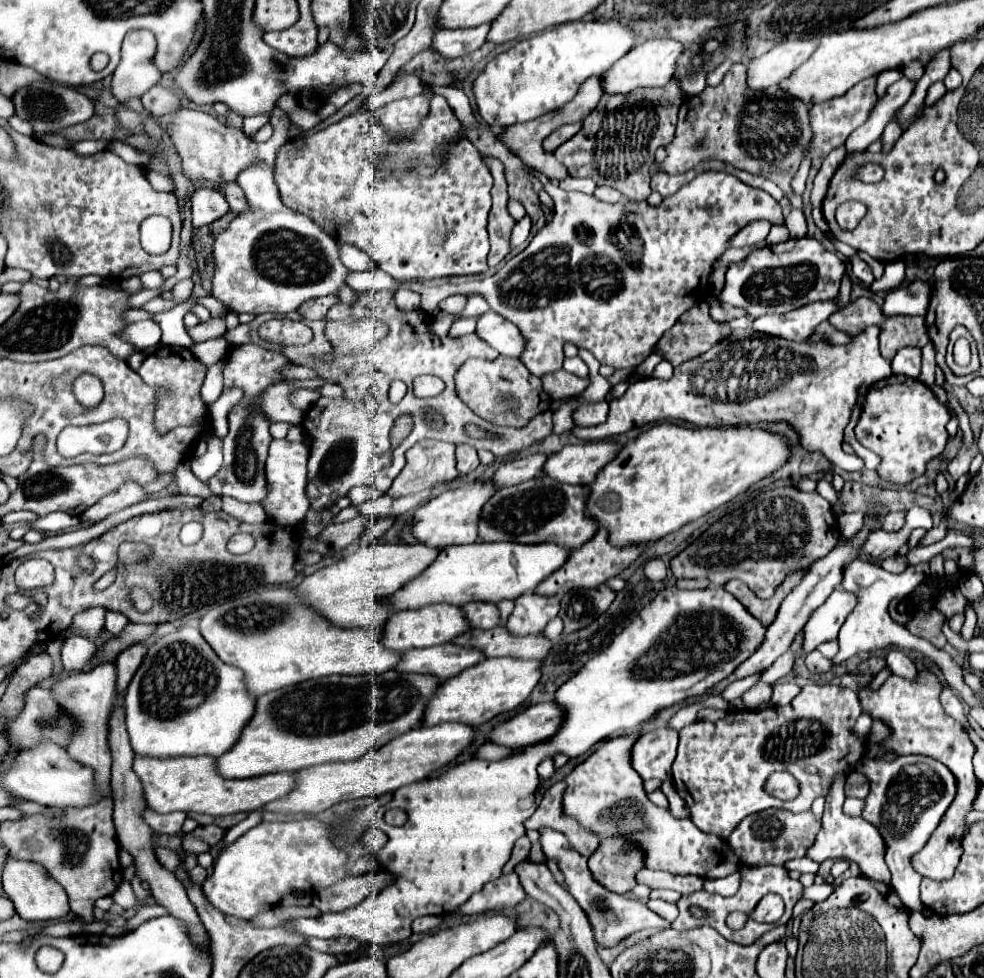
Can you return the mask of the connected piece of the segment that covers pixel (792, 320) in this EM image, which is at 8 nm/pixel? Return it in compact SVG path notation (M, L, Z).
M827 300L827 302L811 302L799 310L791 310L787 314L767 314L767 316L759 316L753 320L751 328L771 334L771 336L779 336L785 340L795 340L795 342L807 342L809 336L815 332L815 328L827 320L833 312L835 312L835 302Z

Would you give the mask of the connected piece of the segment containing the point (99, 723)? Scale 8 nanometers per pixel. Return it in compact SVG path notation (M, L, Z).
M101 664L101 666L95 666L91 672L67 674L51 688L59 706L63 706L71 716L79 720L79 730L73 734L67 752L73 760L83 762L83 766L91 766L95 770L95 780L99 782L97 786L109 786L109 780L111 780L111 754L109 754L109 744L107 744L107 724L109 724L109 716L117 698L115 678L117 678L115 664Z

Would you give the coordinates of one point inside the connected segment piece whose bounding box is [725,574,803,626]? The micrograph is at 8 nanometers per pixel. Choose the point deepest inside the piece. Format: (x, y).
(765, 610)

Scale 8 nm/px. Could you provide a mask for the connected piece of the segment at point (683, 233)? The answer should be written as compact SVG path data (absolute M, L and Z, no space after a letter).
M531 166L527 168L529 174L533 174L553 198L555 216L535 234L531 244L521 254L513 256L493 276L485 276L481 280L441 285L433 280L421 284L405 282L403 288L418 292L421 295L421 308L429 314L437 314L439 302L447 296L481 294L489 302L491 310L519 326L521 334L527 338L527 348L521 362L539 378L561 370L565 342L587 348L601 364L613 366L615 370L637 368L651 354L651 350L655 350L655 344L663 332L669 330L695 302L707 298L711 268L725 252L727 242L743 226L757 218L772 220L773 225L785 221L782 207L775 198L763 190L739 182L739 178L727 172L703 172L681 186L675 194L665 196L661 204L651 206L649 202L631 202L627 198L611 204L583 192L565 192L551 184L551 180L539 170Z

